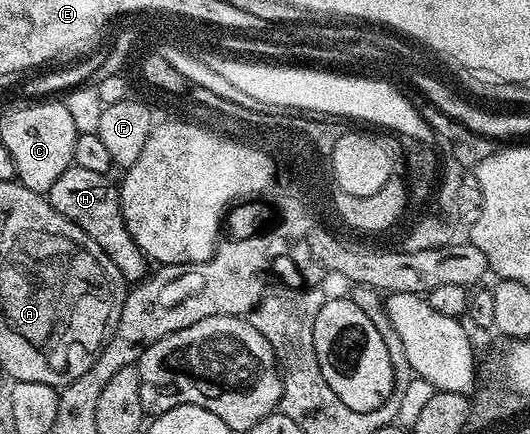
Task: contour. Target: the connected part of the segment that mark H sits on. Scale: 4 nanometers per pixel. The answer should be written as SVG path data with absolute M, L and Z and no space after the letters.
M72 165L64 172L64 176L60 176L60 180L56 180L56 184L52 184L48 197L52 208L56 208L60 216L79 226L85 234L92 236L92 240L96 240L96 244L100 244L108 260L112 260L112 264L120 268L127 283L137 284L147 277L148 259L146 253L136 244L136 240L132 240L124 224L120 190L115 183L113 186L110 180L100 172L88 172L84 168Z

